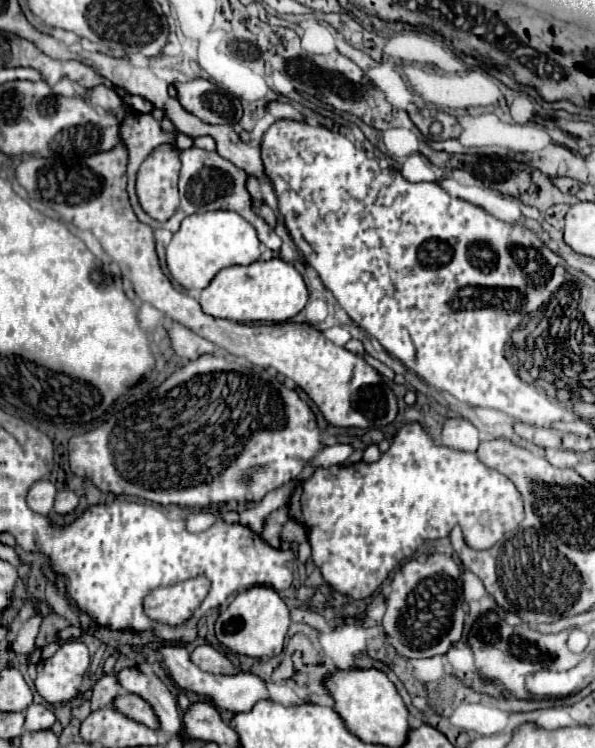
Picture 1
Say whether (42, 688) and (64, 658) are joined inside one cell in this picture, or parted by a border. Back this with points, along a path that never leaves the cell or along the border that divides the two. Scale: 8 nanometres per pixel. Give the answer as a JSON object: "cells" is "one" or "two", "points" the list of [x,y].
{"cells":"one","points":[[52,682]]}

